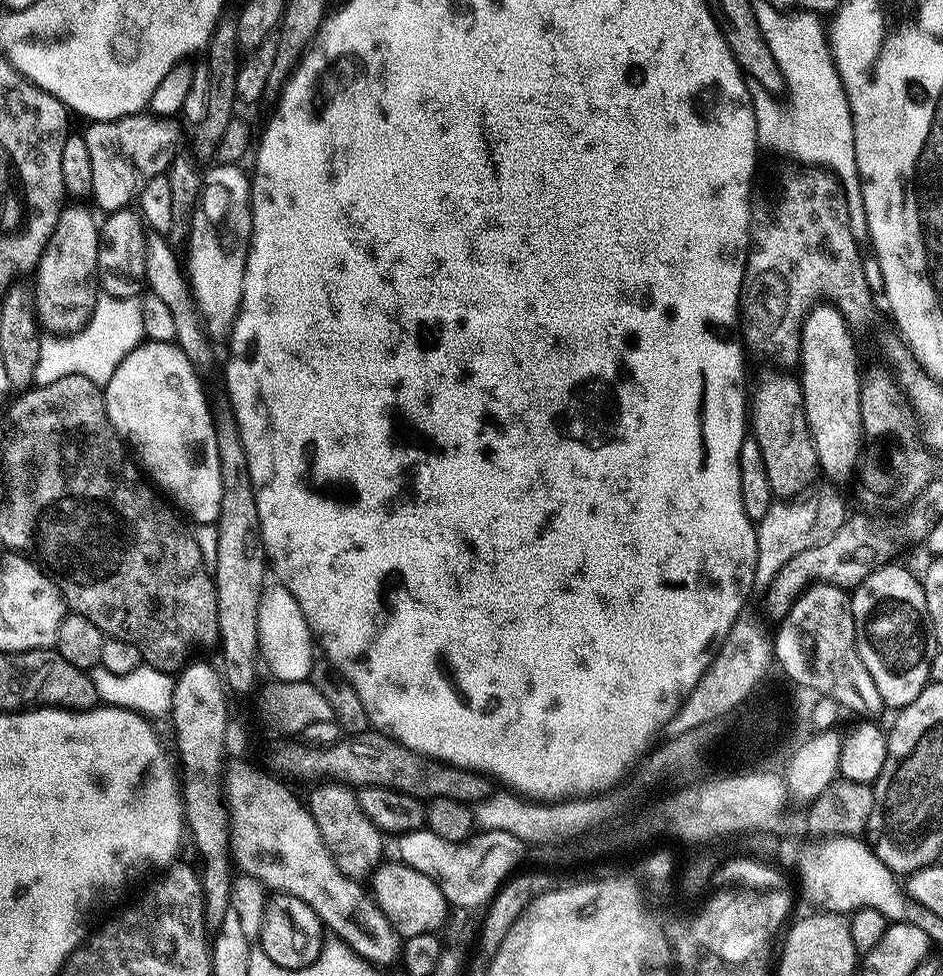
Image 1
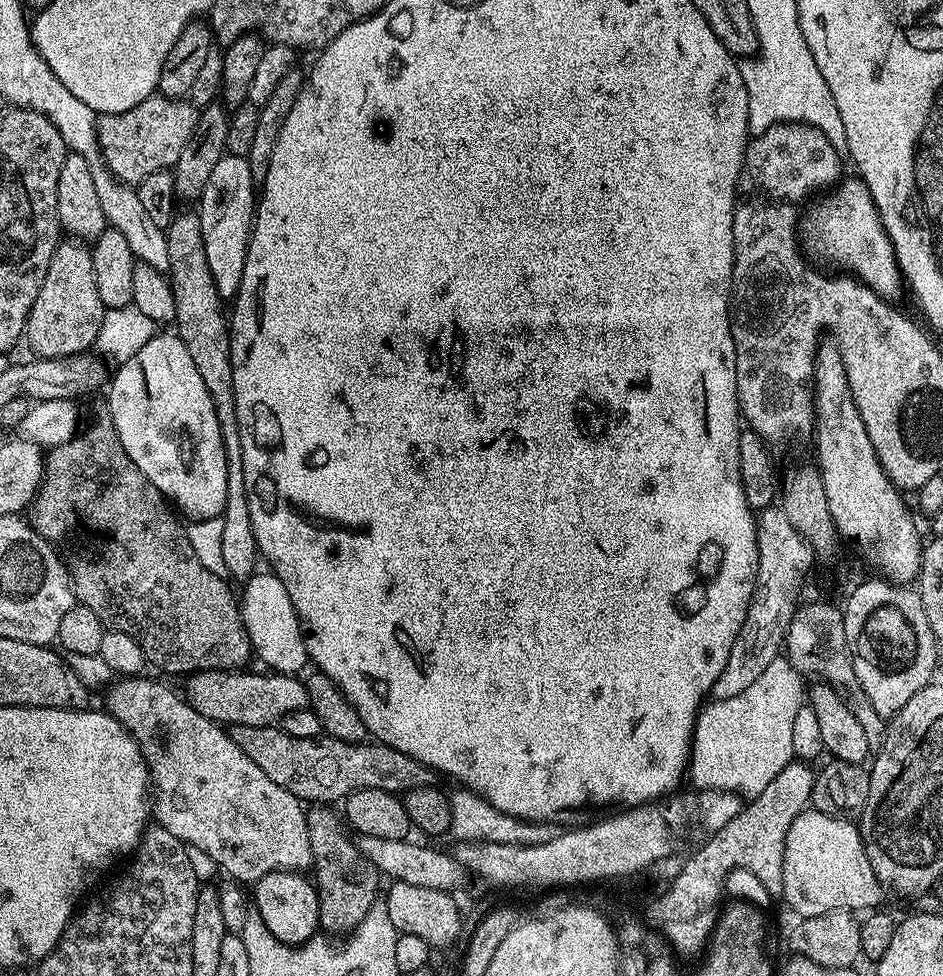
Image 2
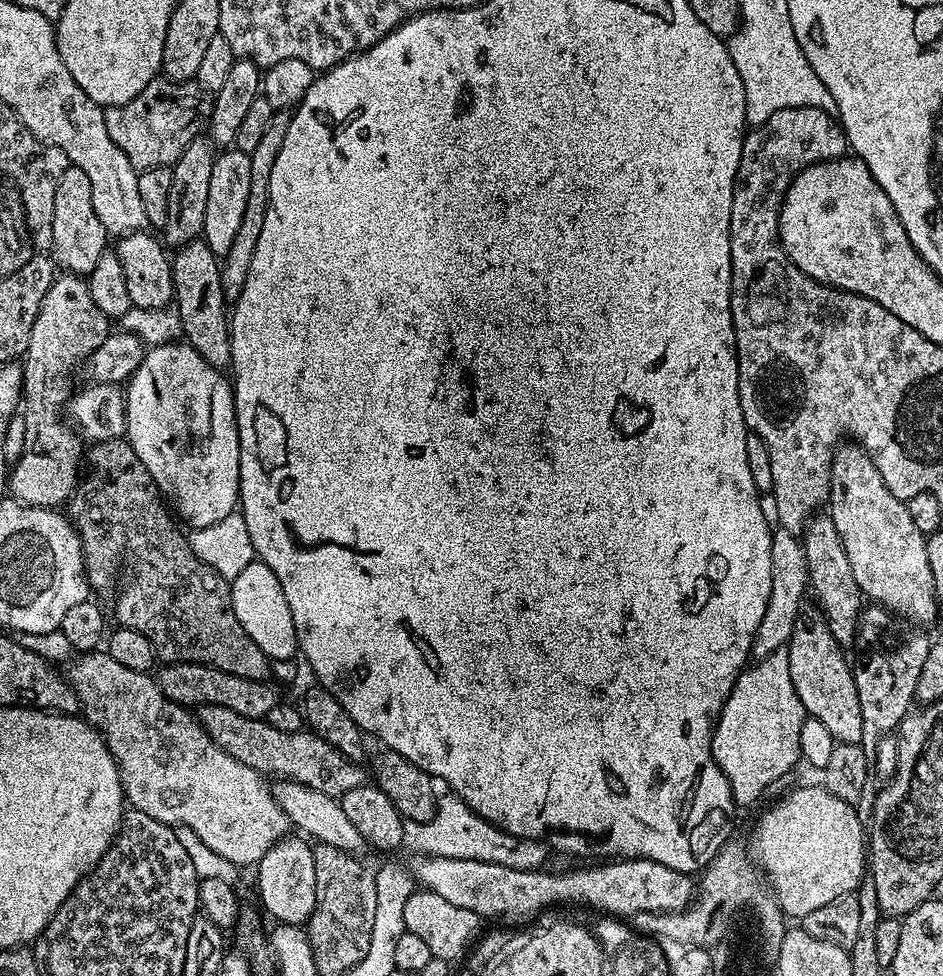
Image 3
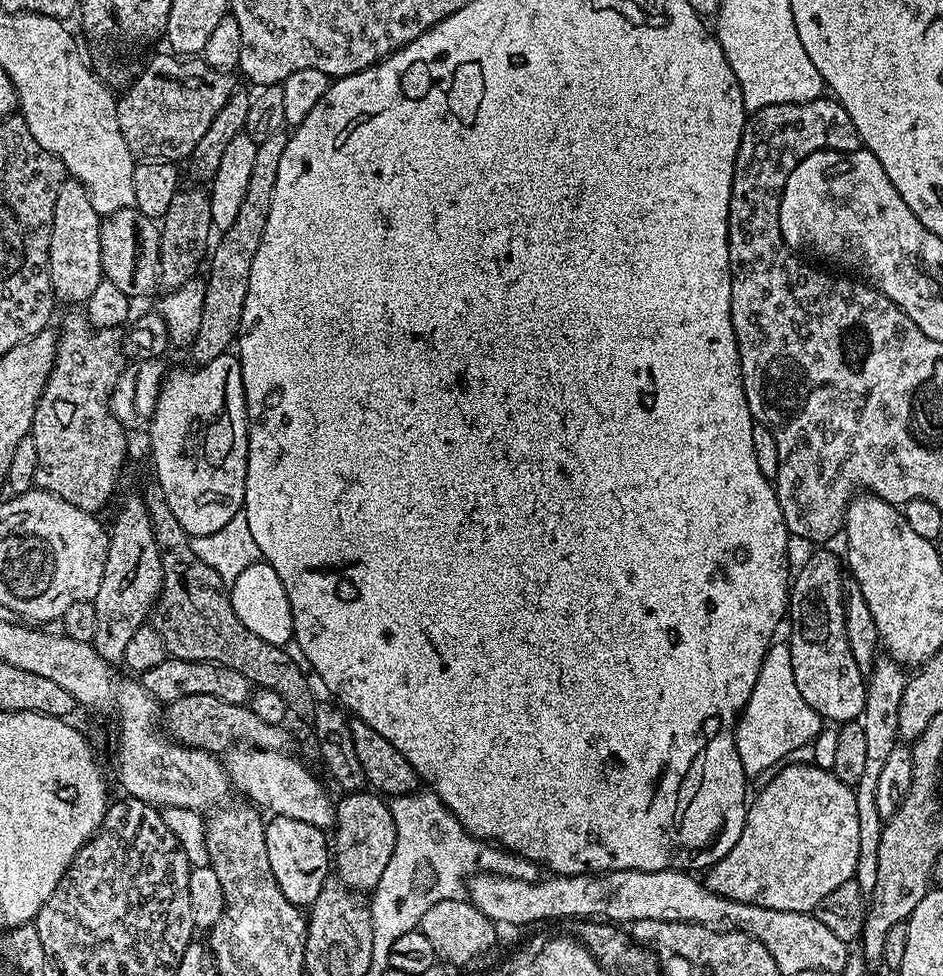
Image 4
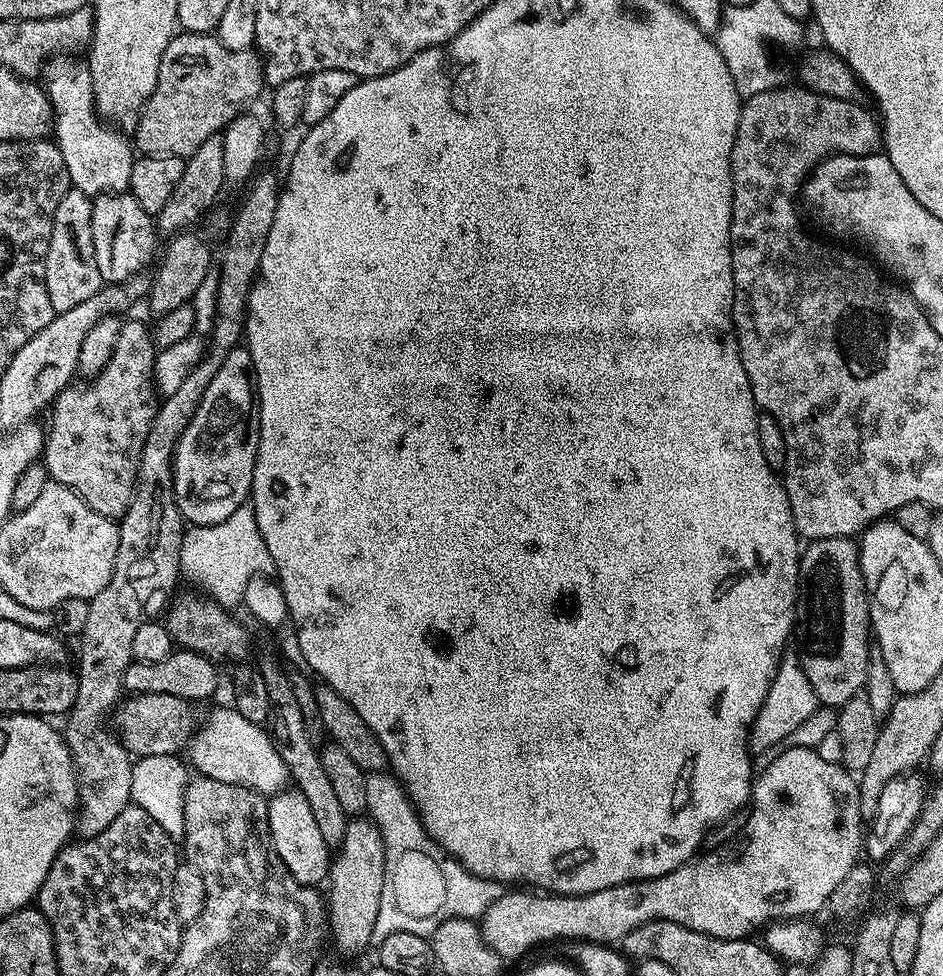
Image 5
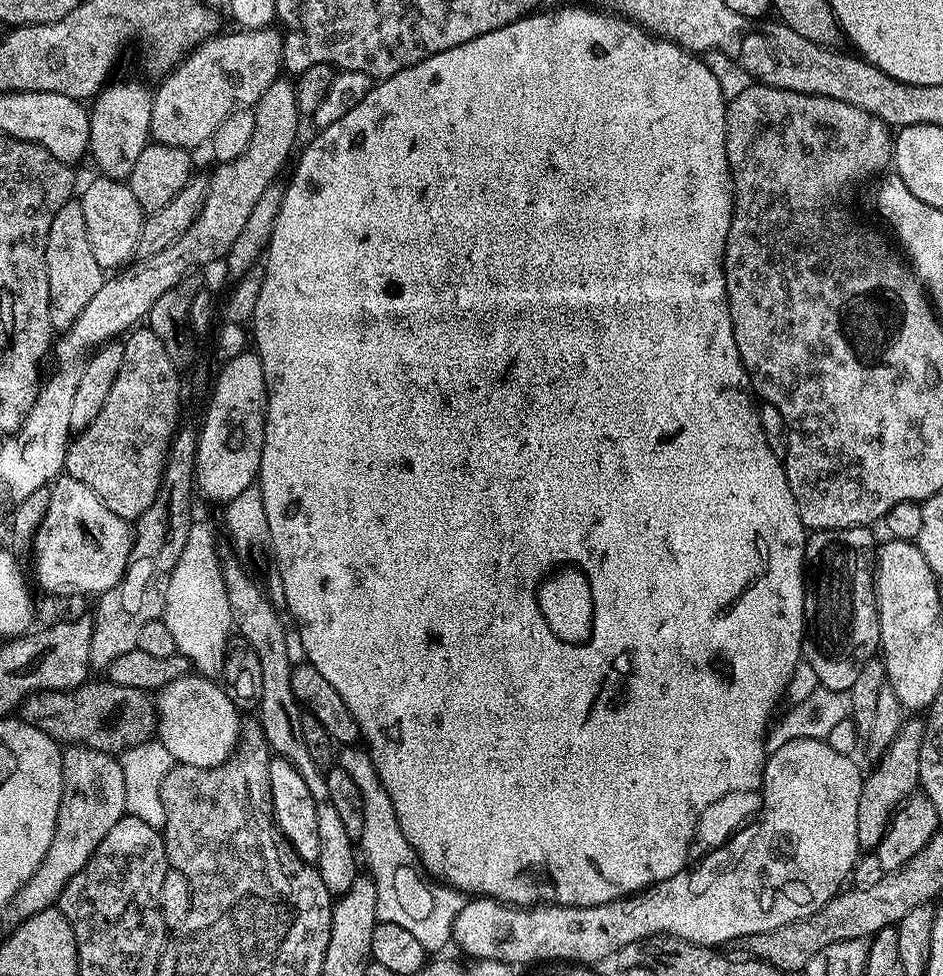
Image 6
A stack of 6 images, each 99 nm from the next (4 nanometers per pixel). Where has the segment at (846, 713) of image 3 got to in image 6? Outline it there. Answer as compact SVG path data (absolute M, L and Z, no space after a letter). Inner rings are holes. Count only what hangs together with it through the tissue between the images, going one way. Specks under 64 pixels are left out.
M868 526L859 528L825 528L807 537L804 545L804 642L802 660L810 664L817 675L819 687L847 692L862 666L877 655L880 646L880 616L876 612L874 572L870 561L874 556L872 531Z

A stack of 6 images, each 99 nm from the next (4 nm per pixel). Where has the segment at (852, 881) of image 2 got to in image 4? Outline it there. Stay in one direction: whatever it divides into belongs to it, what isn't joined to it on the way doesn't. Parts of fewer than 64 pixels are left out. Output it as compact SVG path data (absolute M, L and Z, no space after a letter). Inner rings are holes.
M788 762L775 773L775 776L768 785L761 787L756 793L751 803L748 804L748 817L742 830L742 838L734 842L734 850L726 854L717 864L711 865L707 869L706 883L708 889L714 894L725 896L728 900L737 900L743 904L753 904L754 906L766 906L770 910L790 910L791 912L811 913L834 890L837 886L842 886L842 882L853 879L858 866L858 806L856 805L855 791L849 785L843 784L832 771L820 769L814 765Z

